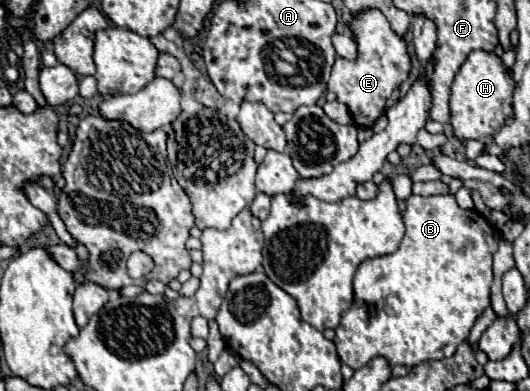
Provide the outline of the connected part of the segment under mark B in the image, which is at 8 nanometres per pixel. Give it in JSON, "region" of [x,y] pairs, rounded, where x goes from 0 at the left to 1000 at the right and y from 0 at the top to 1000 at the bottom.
{"region":[[[774,501],[762,542],[766,598],[755,634],[721,660],[687,665],[668,706],[668,772],[645,803],[630,880],[649,931],[675,946],[706,916],[728,916],[740,936],[781,941],[792,926],[849,916],[883,864],[891,834],[925,783],[928,655],[943,593],[898,537],[872,537],[857,501]]]}

